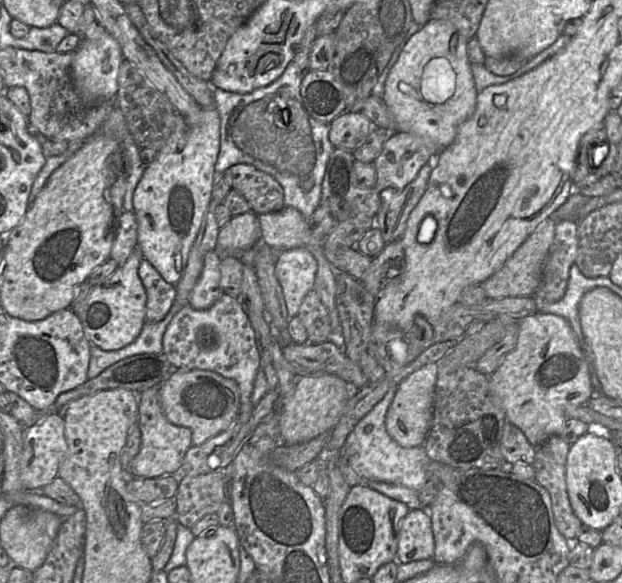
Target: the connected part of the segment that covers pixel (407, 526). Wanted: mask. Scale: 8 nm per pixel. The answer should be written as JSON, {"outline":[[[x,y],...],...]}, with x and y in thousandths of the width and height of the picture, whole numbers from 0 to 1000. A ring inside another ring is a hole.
{"outline":[[[659,873],[643,895],[638,962],[658,966],[696,959],[698,943],[695,892],[688,873]]]}

